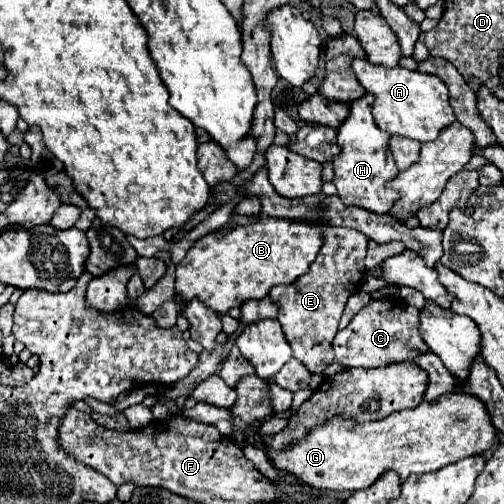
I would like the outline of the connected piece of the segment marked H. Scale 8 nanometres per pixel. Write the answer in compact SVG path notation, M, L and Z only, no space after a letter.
M366 94L360 100L354 100L350 104L348 120L338 128L338 146L342 148L342 152L332 162L336 172L334 184L338 188L340 200L346 206L360 206L374 214L388 214L388 210L394 206L400 194L386 188L386 182L390 178L396 178L398 170L388 150L390 134L380 130L372 118L372 102L374 102L372 94Z

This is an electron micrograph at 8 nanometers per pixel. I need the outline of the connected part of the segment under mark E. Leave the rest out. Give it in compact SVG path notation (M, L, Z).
M324 226L324 242L326 248L320 250L316 260L312 262L308 274L300 276L296 282L288 286L274 286L270 290L270 298L278 304L278 322L286 334L294 350L294 358L300 360L310 374L322 374L326 366L334 362L332 340L338 332L338 320L344 312L344 304L352 292L360 290L364 270L364 256L368 238L362 232L352 228L334 228Z

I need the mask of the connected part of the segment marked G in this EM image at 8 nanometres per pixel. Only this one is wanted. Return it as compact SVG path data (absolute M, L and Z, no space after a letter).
M452 392L452 394L440 396L438 404L422 402L418 408L408 408L408 410L390 414L388 418L378 420L378 422L358 424L358 422L352 422L352 418L336 416L336 418L330 418L328 422L322 422L316 428L312 428L304 438L290 442L284 450L274 450L274 448L266 446L264 452L276 470L294 474L296 478L300 478L302 482L306 482L312 488L356 492L356 490L370 488L382 474L390 472L390 470L394 470L398 474L400 482L404 482L410 474L436 472L452 462L462 460L462 458L482 454L484 450L488 450L494 444L494 440L496 440L496 430L490 422L486 406L472 394Z

